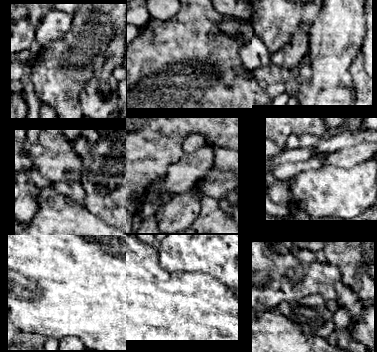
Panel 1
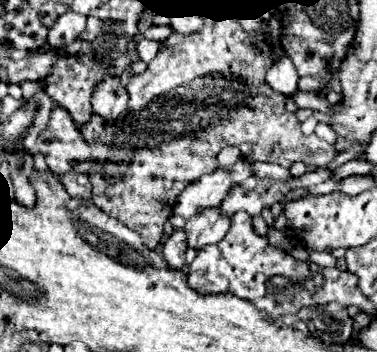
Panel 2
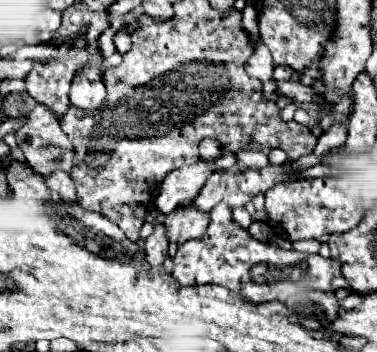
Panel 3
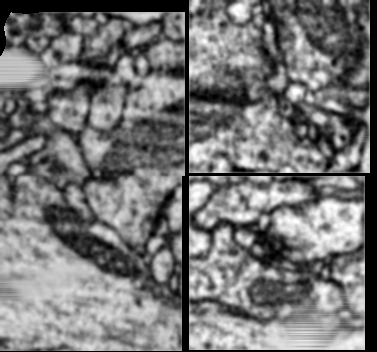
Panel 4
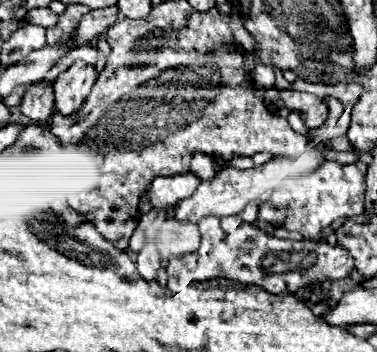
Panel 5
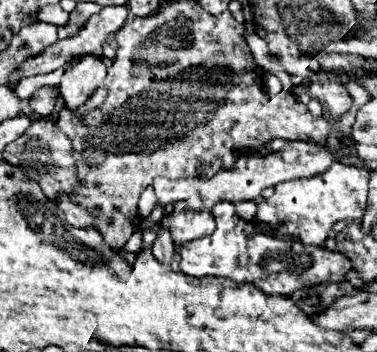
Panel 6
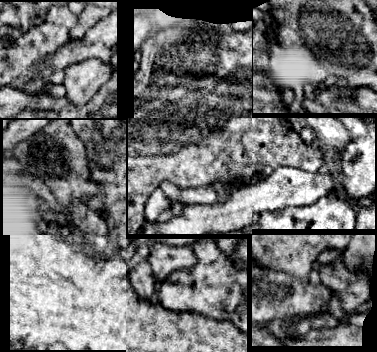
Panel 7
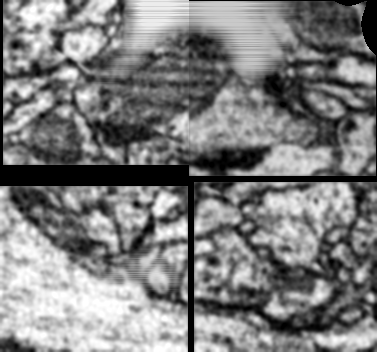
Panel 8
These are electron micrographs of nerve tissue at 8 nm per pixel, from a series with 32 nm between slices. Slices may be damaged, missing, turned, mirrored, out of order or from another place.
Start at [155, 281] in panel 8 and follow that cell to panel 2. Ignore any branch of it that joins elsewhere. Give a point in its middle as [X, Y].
[175, 251]

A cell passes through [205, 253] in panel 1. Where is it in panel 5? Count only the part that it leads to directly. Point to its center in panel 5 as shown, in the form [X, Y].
[238, 251]

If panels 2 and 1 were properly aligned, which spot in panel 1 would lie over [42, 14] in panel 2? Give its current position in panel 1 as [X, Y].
[27, 15]

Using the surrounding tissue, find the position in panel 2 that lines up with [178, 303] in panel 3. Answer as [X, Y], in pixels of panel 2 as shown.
[193, 311]

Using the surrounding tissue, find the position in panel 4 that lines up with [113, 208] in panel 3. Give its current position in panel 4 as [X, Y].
[122, 221]

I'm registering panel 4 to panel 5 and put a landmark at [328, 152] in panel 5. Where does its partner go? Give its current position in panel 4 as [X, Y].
[330, 187]

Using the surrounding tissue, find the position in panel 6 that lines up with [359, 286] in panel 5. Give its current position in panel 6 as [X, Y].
[356, 290]

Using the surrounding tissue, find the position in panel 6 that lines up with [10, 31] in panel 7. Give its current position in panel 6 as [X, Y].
[2, 33]

